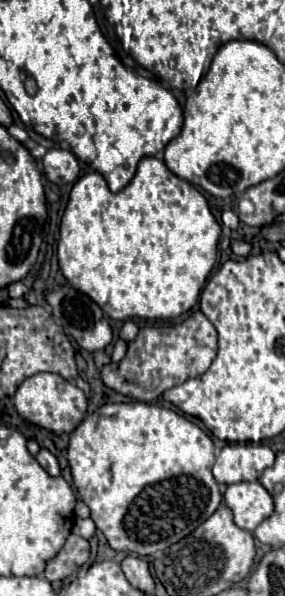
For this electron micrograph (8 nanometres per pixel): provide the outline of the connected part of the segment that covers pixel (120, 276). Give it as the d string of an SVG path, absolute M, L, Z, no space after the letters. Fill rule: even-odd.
M143 157L139 161L137 173L131 179L131 183L119 191L119 193L111 193L103 175L101 173L87 173L83 175L71 189L71 197L65 209L65 215L61 219L61 227L59 227L59 245L57 245L57 257L59 257L59 267L61 273L65 275L65 279L83 295L91 297L105 315L109 315L115 321L127 321L131 317L141 317L141 319L173 319L179 317L183 313L187 313L191 307L195 307L195 303L199 301L199 293L207 281L207 275L211 273L215 261L217 261L217 243L219 243L219 235L221 235L221 227L215 221L215 217L209 211L207 199L185 179L179 179L175 173L171 173L167 169L167 165L163 161L159 161L157 157Z

